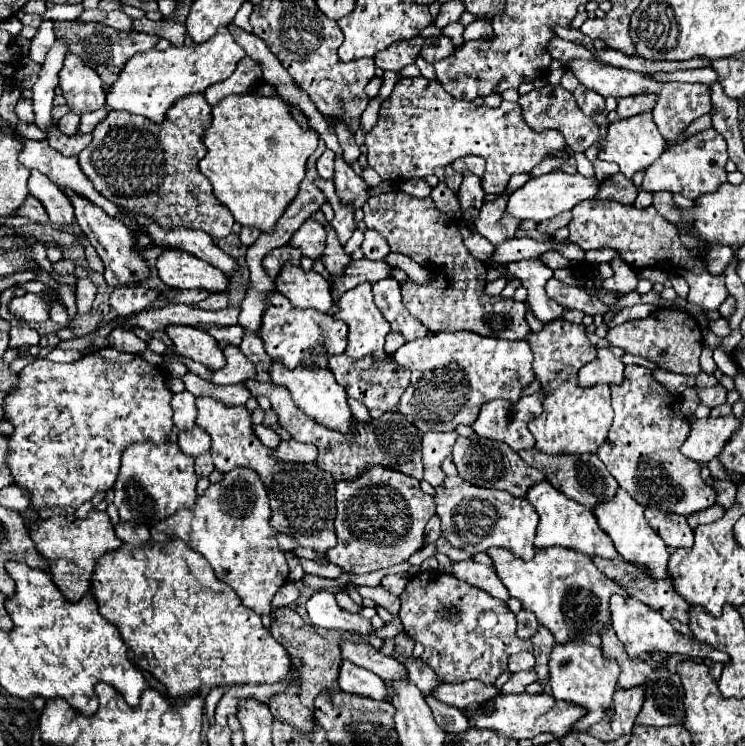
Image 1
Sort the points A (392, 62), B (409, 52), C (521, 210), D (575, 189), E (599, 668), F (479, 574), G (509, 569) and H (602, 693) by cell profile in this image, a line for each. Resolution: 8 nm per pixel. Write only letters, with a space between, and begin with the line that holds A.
A B
C D
E H
F
G

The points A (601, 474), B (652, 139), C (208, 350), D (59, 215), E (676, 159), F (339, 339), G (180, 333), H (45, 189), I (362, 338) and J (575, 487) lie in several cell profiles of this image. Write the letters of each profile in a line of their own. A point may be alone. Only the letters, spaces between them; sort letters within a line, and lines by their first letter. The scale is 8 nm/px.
A J
B
C G
D H
E
F
I

